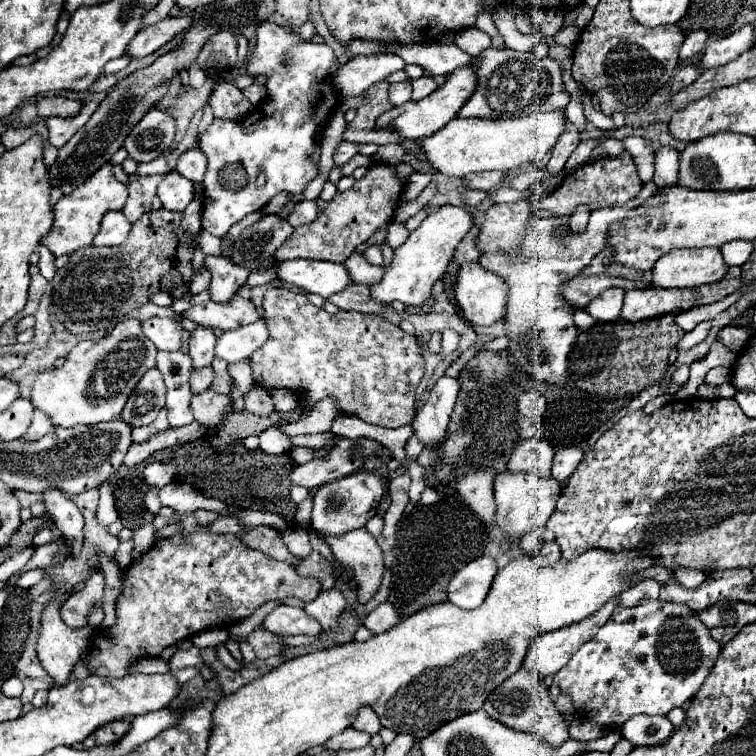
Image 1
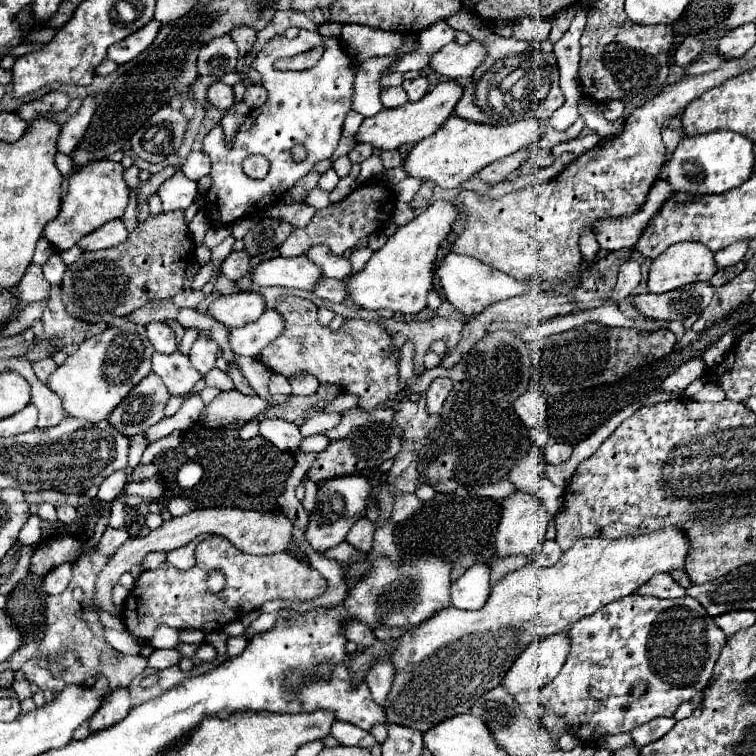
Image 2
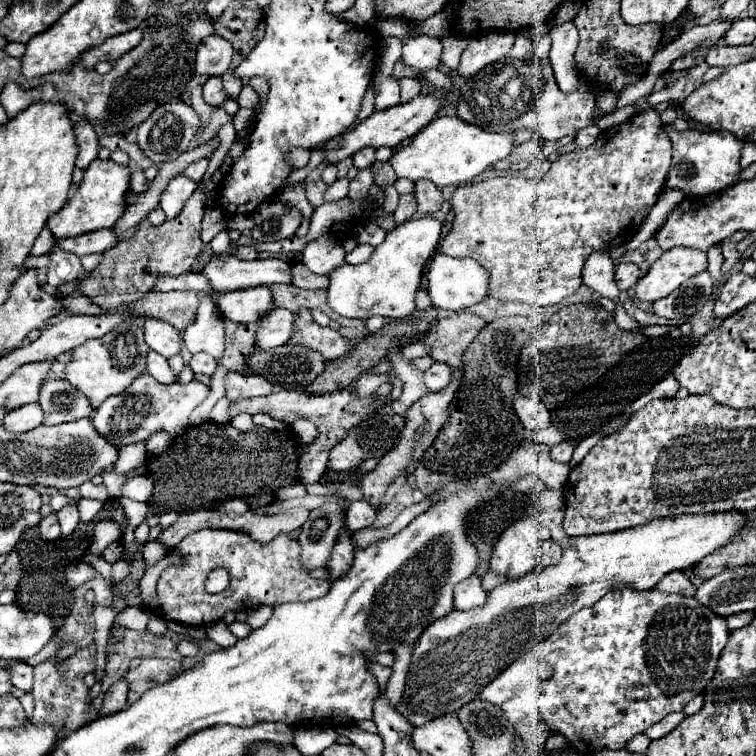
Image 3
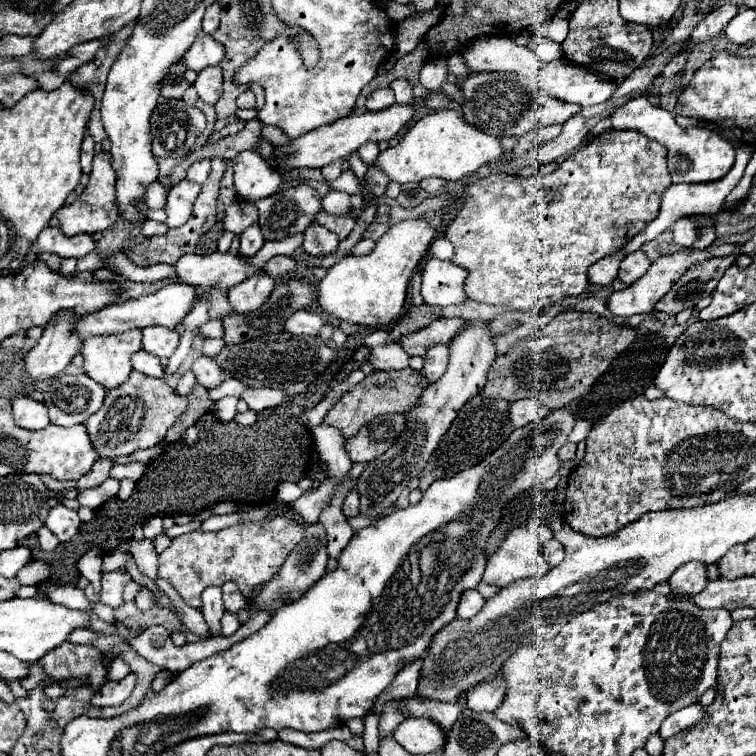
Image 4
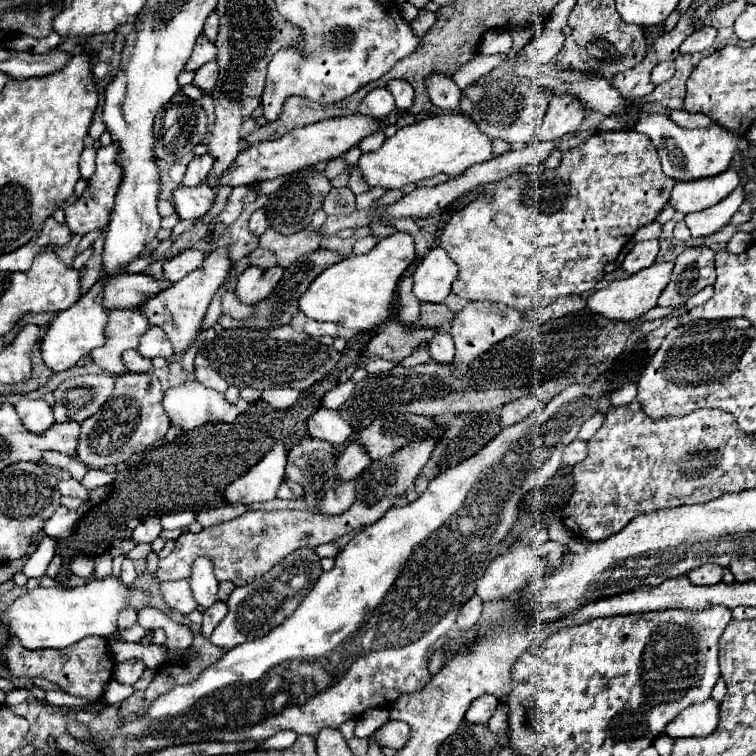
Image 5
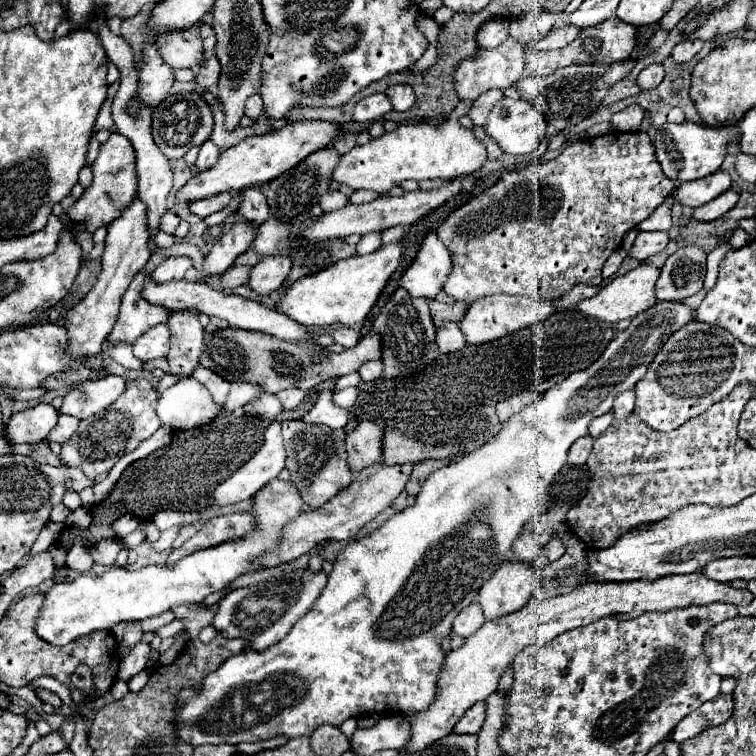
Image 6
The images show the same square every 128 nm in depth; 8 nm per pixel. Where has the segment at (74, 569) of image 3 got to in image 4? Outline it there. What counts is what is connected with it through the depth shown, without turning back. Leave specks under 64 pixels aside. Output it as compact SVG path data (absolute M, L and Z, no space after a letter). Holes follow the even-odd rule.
M118 550L111 551L104 555L101 565L101 572L110 572L124 568L130 555Z

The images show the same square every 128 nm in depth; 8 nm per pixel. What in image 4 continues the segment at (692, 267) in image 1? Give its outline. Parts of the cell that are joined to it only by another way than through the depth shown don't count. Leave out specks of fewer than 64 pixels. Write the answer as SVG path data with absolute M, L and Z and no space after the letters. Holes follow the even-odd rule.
M726 244L726 246L718 246L716 252L714 252L714 248L710 248L710 250L690 250L690 254L688 254L688 252L666 254L666 256L662 256L662 258L654 260L654 262L650 264L648 272L646 272L640 280L636 280L632 286L628 286L628 288L624 288L624 290L620 290L620 292L612 292L612 294L608 296L608 308L610 308L612 314L624 316L624 318L628 318L628 316L632 316L632 314L652 312L654 306L656 306L656 302L658 302L666 292L670 292L672 284L674 284L676 280L680 280L680 276L682 276L690 266L700 264L700 262L704 262L704 260L708 260L708 258L714 258L714 256L726 256L726 254L734 252L734 250L736 250L734 244Z

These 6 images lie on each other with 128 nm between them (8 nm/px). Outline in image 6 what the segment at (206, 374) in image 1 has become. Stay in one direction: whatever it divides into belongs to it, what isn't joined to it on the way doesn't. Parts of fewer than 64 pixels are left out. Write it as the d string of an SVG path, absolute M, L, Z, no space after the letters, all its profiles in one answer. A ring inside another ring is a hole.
M298 388L280 390L276 396L278 396L278 400L282 402L282 406L284 406L284 408L288 408L288 410L296 408L296 406L304 400L304 392Z

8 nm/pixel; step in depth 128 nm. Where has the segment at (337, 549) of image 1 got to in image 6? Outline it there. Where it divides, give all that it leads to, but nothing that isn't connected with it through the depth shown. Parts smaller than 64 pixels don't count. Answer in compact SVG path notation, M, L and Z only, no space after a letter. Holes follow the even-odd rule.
M288 420L282 424L282 436L286 442L286 470L292 476L292 484L296 484L304 504L310 510L322 508L328 500L332 500L338 492L348 488L352 482L352 472L346 464L346 448L344 448L344 430L332 430L326 426L304 424L302 420Z

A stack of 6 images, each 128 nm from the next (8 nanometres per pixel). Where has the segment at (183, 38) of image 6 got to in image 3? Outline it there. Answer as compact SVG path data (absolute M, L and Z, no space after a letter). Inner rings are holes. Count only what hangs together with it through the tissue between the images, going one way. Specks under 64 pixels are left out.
M216 34L208 36L196 52L196 72L204 76L222 76L232 62L232 44Z

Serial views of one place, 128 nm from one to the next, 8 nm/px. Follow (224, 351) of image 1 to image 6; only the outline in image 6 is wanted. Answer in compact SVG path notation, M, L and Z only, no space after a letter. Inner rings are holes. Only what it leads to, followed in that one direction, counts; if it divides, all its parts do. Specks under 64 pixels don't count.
M332 328L330 332L326 330L326 334L330 334L334 338L334 342L342 344L344 348L352 348L358 344L358 332L356 330L350 330L350 328Z

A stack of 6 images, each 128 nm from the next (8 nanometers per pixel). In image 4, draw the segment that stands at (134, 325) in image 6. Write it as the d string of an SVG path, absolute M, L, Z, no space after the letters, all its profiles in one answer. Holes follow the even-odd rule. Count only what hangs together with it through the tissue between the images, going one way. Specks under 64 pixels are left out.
M128 330L116 336L92 336L82 344L82 370L86 376L104 386L118 388L130 376L132 354L142 350L142 330Z

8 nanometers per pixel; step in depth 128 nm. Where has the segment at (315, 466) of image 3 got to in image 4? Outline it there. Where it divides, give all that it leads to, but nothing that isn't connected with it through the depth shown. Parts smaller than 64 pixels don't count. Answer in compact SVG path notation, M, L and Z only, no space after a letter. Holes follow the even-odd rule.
M412 368L370 374L360 384L356 384L354 388L350 388L348 392L344 392L340 396L340 400L326 412L324 424L338 428L344 438L350 438L358 432L358 428L368 424L378 414L388 414L388 412L406 414L416 404L416 400L420 398L420 394L424 390L420 386L420 380L422 380L422 372L416 372Z

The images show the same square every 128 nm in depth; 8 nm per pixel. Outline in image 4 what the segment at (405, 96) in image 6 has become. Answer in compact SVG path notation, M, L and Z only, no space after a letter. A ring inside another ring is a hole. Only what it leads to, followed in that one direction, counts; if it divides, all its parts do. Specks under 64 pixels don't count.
M394 80L392 84L392 90L394 90L394 94L396 94L396 102L398 104L410 104L412 100L414 100L414 96L412 96L412 86L410 86L410 82L408 80Z

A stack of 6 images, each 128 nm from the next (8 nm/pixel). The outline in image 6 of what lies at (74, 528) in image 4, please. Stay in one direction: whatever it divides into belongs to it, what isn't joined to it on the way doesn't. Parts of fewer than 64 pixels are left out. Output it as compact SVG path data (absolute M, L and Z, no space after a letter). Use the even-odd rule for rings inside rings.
M56 504L56 506L52 508L50 520L52 520L52 522L56 522L56 524L66 526L66 518L68 518L68 514L70 514L70 510L68 510L64 504Z

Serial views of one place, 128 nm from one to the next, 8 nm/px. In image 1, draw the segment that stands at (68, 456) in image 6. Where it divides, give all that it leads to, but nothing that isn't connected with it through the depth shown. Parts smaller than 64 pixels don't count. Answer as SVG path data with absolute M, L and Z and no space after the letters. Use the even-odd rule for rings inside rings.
M158 368L148 370L136 384L120 418L130 426L152 424L166 402L166 384Z

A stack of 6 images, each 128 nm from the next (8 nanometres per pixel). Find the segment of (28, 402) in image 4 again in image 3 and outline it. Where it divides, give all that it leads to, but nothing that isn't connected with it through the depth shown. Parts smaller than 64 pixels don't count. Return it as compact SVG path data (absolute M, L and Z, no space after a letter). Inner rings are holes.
M28 404L24 408L10 410L4 416L4 428L8 432L28 432L28 430L40 426L42 418L44 418L44 414L42 414L40 404Z

